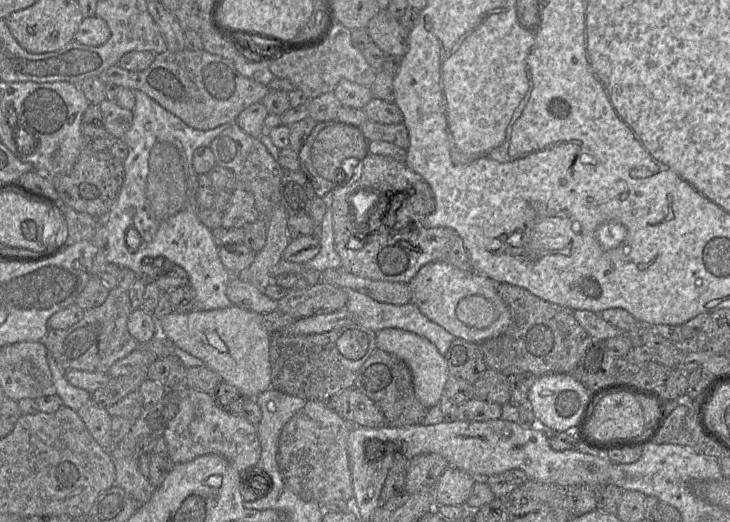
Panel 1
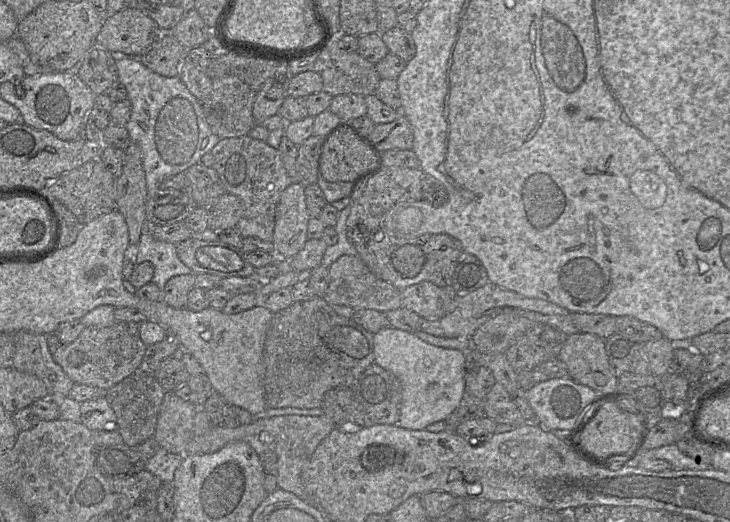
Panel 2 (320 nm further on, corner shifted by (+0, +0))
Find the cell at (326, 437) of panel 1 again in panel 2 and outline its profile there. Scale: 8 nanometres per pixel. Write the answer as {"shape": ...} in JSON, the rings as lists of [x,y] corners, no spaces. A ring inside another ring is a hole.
{"shape":[[[326,414],[255,417],[252,423],[240,424],[237,427],[212,426],[205,434],[192,438],[187,445],[186,454],[213,453],[228,443],[246,442],[258,455],[264,471],[276,477],[278,488],[291,492],[304,501],[310,501],[310,495],[301,481],[301,471],[316,448],[335,427]]]}

